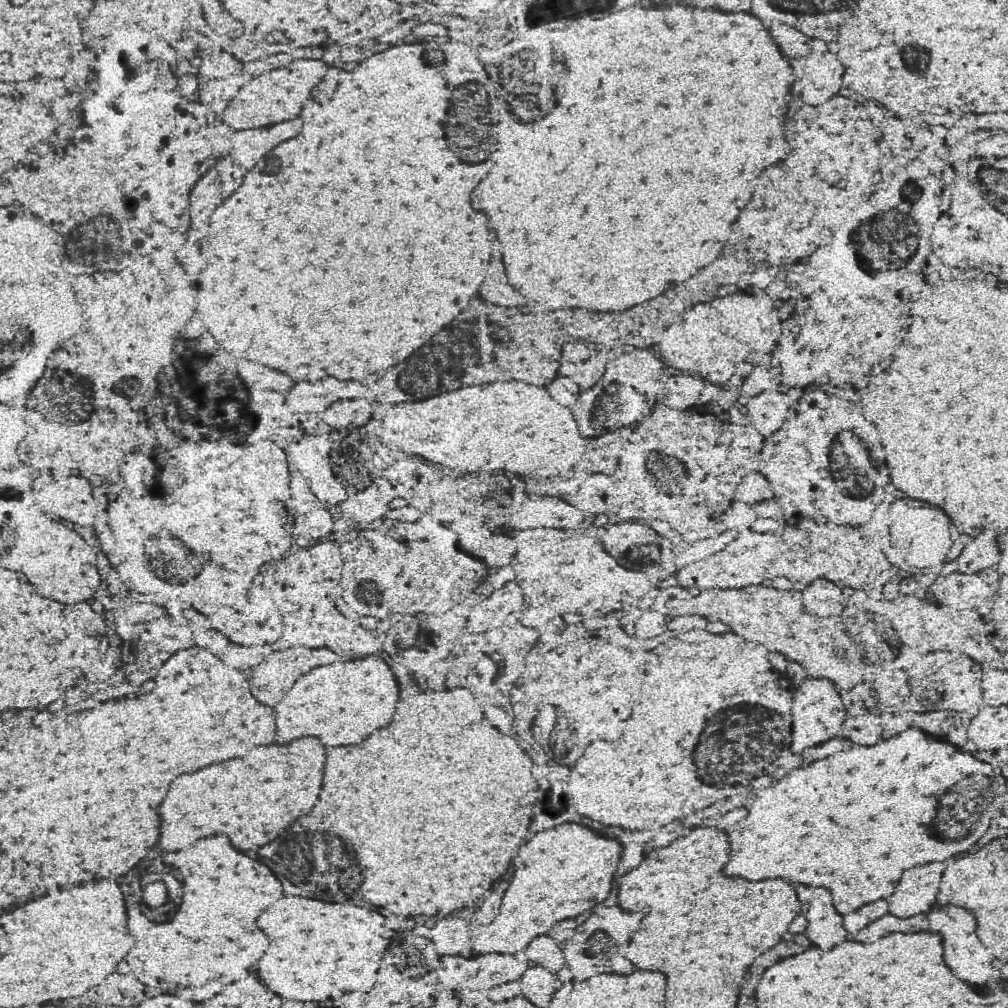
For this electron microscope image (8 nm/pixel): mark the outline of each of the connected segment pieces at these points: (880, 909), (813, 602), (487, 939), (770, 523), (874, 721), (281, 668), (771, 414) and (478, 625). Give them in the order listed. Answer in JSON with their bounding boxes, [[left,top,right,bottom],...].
[[842,900,888,934],[802,580,846,618],[472,824,622,954],[750,520,784,534],[842,714,882,746],[250,648,336,708],[748,390,792,436],[468,582,524,634]]

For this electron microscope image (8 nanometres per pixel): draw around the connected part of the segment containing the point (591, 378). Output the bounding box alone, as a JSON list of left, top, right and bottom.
[572,356,606,390]

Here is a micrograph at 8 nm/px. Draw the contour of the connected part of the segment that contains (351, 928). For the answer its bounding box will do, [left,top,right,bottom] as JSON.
[256,898,390,1004]

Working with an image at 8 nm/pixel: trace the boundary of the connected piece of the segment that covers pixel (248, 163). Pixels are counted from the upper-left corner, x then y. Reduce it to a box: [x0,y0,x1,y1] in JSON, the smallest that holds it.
[230,120,302,172]

